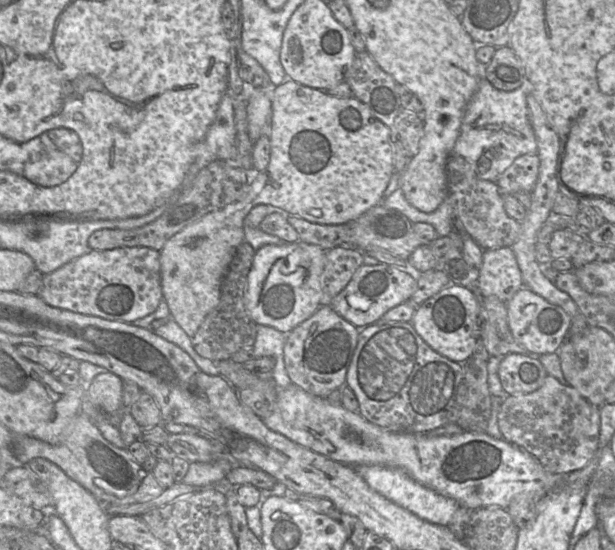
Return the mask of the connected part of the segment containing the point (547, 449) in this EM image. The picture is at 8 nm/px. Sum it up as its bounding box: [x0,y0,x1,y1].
[498,375,599,475]

